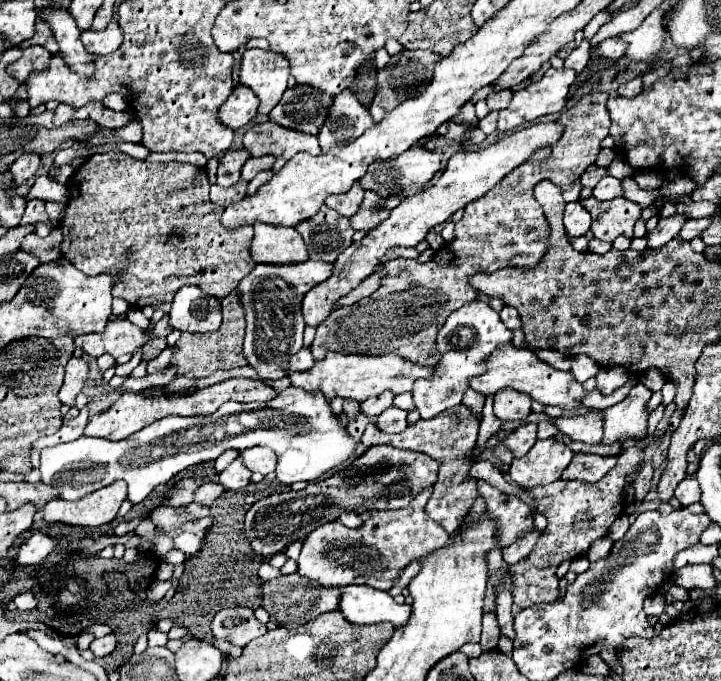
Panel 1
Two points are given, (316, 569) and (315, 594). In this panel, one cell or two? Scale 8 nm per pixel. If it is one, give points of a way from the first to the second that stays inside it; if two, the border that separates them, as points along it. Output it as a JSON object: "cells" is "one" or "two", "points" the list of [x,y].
{"cells":"two","points":[[297,573],[300,576],[306,577],[307,579],[309,579],[309,581],[319,583],[319,585],[322,586],[344,587]]}

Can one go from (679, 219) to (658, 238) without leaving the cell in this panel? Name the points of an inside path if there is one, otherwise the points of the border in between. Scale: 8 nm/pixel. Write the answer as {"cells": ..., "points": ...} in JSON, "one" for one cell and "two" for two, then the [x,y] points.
{"cells":"one","points":[[669,230]]}

